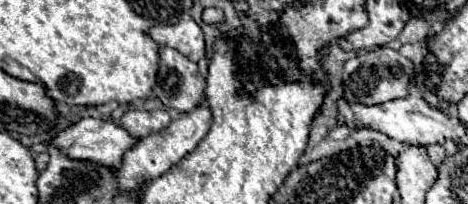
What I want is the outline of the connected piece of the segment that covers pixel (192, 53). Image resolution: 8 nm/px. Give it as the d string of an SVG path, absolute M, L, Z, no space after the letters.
M179 20L177 24L165 24L165 26L153 26L149 30L149 36L161 44L179 50L183 56L187 56L193 62L199 62L205 58L205 40L199 24L195 20Z

